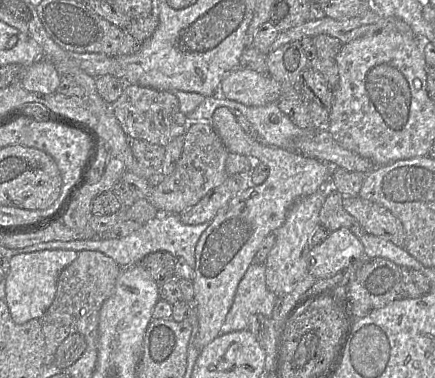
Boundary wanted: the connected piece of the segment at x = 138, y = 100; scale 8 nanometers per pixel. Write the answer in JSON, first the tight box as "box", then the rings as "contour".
{"box":[111,84,187,147],"contour":[[[127,84],[119,99],[111,104],[111,109],[129,139],[165,147],[176,137],[184,135],[187,130],[187,126],[177,125],[174,121],[175,114],[179,112],[179,101],[173,92]]]}

